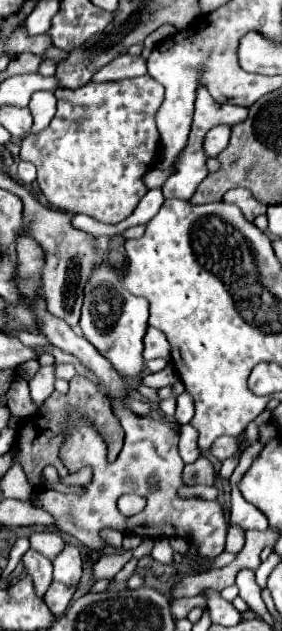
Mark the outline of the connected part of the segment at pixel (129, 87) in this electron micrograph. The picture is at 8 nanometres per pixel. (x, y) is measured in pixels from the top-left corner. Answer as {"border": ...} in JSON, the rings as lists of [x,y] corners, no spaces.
{"border":[[[149,75],[109,81],[87,83],[79,89],[55,89],[57,113],[49,127],[33,133],[21,143],[21,161],[29,161],[37,167],[37,183],[53,209],[63,213],[85,213],[101,223],[117,225],[127,219],[141,197],[147,193],[143,175],[157,167],[161,161],[161,135],[155,123],[155,115],[163,103],[163,87]]]}

